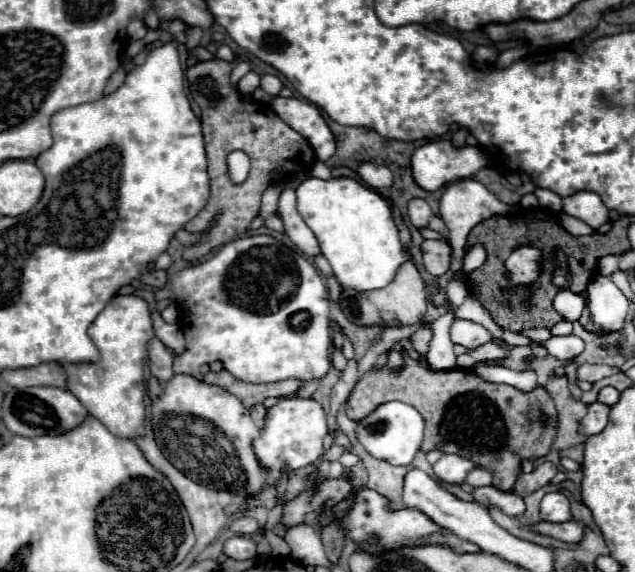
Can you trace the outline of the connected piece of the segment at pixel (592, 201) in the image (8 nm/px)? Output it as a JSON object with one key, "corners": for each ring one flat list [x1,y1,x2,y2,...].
{"corners":[[580,191,576,195,564,197,564,213,588,223,594,229,602,227,608,221,608,209,592,191]]}

